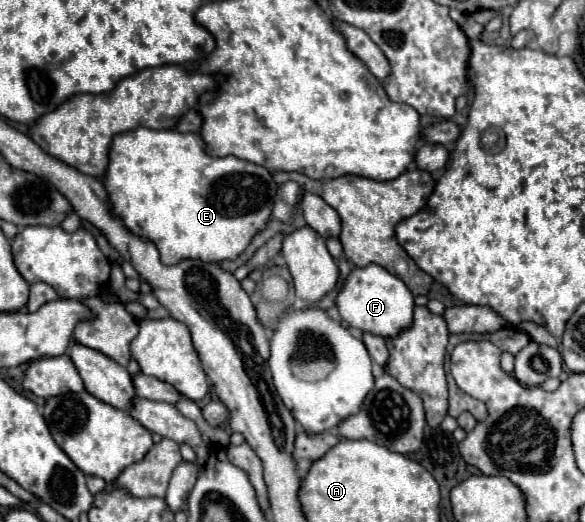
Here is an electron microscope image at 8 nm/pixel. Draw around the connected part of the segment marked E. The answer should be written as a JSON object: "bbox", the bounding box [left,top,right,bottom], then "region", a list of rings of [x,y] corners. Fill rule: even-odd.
{"bbox":[102,126,278,266],"region":[[[142,126],[112,138],[108,168],[102,176],[102,184],[108,190],[112,214],[120,218],[132,234],[152,242],[160,252],[160,260],[168,266],[190,258],[202,262],[222,262],[242,254],[252,236],[266,226],[272,212],[272,198],[276,196],[278,188],[278,184],[272,182],[270,170],[264,166],[240,160],[236,156],[208,156],[198,134],[150,130]]]}

